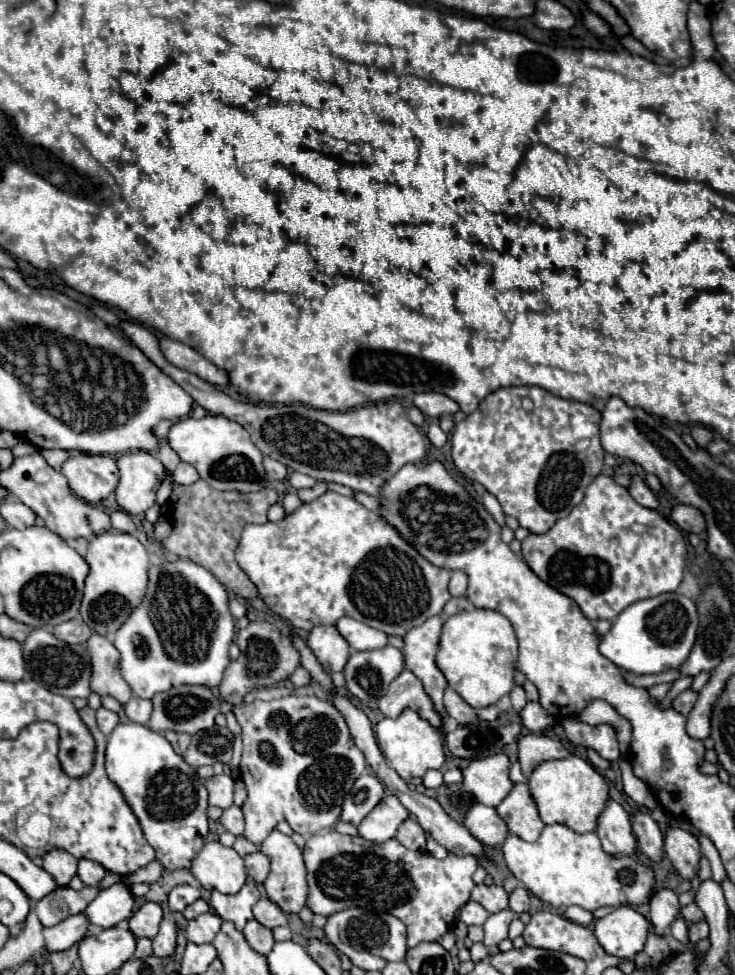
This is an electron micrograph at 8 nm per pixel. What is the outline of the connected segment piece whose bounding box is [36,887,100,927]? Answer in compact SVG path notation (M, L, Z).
M58 887L56 891L48 893L38 901L36 915L44 927L58 925L66 917L82 913L86 905L98 895L98 891L100 889L88 889L88 887L84 887L82 891L74 891L72 887Z

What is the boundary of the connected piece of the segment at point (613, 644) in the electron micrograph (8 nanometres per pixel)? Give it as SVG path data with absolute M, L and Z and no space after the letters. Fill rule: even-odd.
M664 593L632 603L612 623L612 629L600 641L600 653L616 667L638 673L662 673L680 667L696 641L698 611L696 603L680 593Z

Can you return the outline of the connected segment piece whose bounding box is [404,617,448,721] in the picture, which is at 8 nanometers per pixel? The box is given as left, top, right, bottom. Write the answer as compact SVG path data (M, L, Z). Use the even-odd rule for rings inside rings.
M430 617L424 625L410 629L404 635L404 661L406 667L424 683L426 693L432 697L436 709L440 709L440 715L446 721L448 715L442 709L442 697L444 689L448 687L448 681L436 665L442 625L442 617Z

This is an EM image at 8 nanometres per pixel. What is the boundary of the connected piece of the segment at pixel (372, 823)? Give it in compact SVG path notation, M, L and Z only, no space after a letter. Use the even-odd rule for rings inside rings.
M386 795L368 817L358 825L358 831L364 839L374 843L384 843L392 839L398 831L398 827L410 817L410 811L400 803L396 795Z

